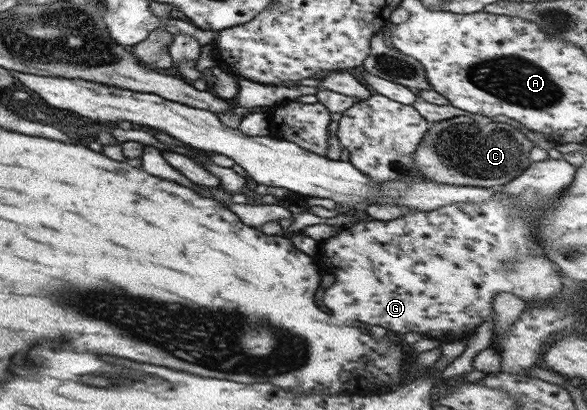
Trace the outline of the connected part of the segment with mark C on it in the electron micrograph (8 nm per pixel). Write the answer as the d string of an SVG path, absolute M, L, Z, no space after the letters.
M467 116L450 117L444 121L432 123L426 136L422 137L419 145L416 145L412 160L416 164L417 173L421 173L428 181L481 188L501 186L520 175L531 162L530 149L534 149L534 144L518 131L508 123L489 122L486 125L480 125Z

